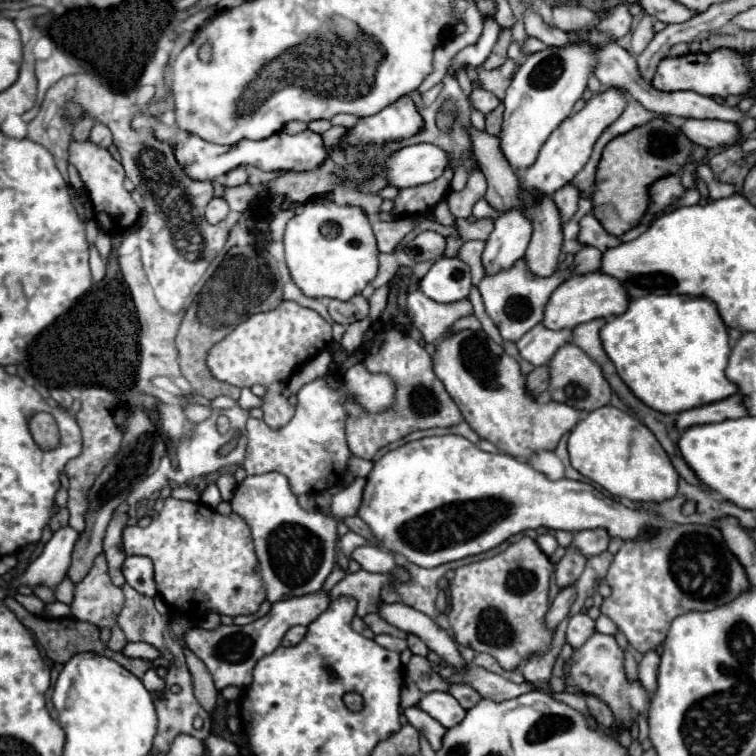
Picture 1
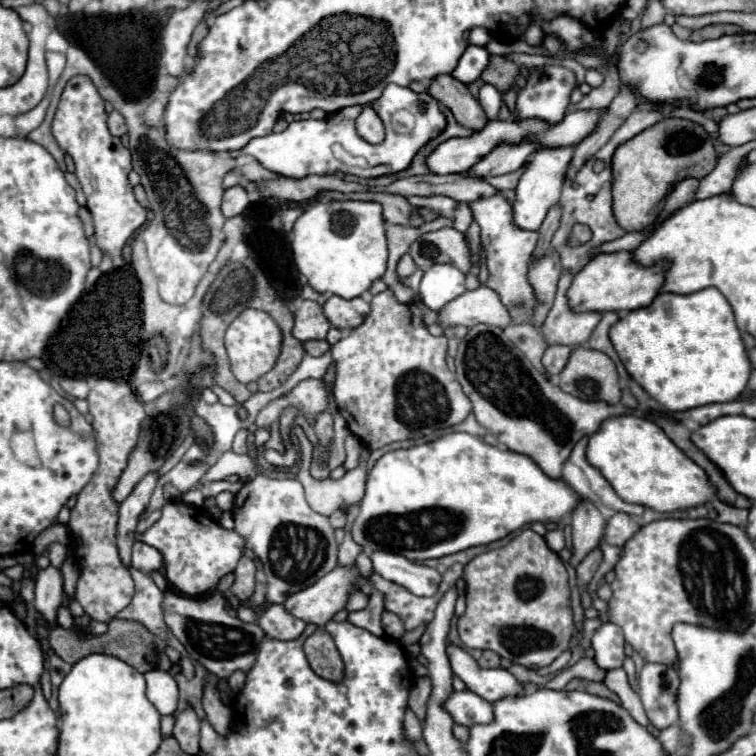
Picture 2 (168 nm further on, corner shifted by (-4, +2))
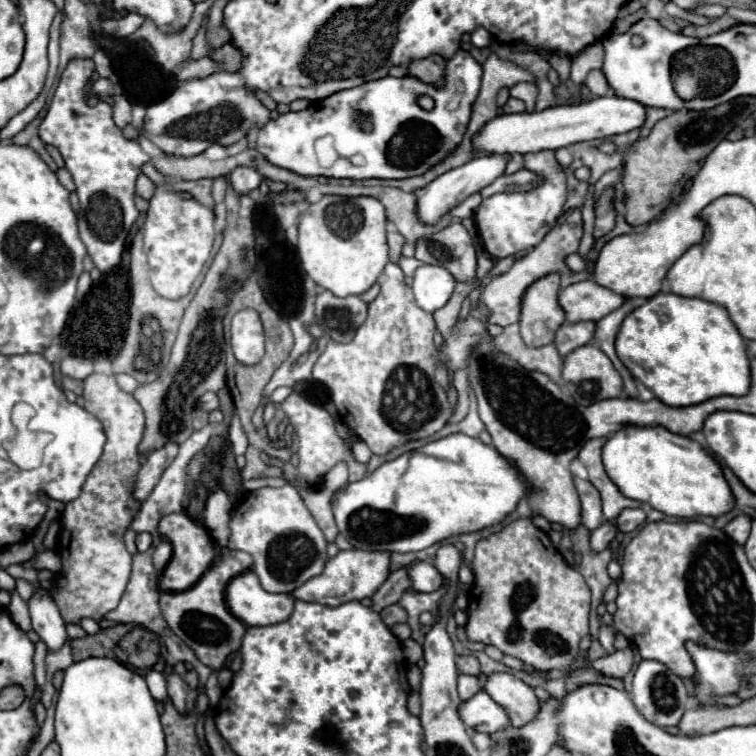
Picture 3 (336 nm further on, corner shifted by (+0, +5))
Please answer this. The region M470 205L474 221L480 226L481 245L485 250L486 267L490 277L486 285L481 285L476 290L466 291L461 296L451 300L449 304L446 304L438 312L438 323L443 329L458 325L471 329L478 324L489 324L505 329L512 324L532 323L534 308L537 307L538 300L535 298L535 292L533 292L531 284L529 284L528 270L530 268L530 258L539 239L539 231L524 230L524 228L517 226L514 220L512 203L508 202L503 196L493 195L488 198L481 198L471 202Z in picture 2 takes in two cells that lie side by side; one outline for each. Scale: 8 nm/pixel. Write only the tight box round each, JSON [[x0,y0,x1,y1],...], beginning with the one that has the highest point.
[[471,195,539,324],[438,285,512,329]]

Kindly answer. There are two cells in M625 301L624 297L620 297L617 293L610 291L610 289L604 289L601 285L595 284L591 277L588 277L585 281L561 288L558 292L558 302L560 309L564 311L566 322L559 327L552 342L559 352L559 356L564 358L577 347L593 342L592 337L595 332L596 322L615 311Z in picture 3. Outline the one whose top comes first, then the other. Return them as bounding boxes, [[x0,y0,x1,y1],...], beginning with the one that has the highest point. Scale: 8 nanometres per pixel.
[[558,277,625,324],[552,321,596,358]]

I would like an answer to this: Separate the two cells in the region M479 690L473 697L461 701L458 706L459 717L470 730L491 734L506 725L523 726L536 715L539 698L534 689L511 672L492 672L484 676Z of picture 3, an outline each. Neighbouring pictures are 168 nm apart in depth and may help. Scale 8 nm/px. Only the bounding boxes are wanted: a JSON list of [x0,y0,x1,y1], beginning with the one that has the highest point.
[[481,672,539,726],[458,690,510,734]]

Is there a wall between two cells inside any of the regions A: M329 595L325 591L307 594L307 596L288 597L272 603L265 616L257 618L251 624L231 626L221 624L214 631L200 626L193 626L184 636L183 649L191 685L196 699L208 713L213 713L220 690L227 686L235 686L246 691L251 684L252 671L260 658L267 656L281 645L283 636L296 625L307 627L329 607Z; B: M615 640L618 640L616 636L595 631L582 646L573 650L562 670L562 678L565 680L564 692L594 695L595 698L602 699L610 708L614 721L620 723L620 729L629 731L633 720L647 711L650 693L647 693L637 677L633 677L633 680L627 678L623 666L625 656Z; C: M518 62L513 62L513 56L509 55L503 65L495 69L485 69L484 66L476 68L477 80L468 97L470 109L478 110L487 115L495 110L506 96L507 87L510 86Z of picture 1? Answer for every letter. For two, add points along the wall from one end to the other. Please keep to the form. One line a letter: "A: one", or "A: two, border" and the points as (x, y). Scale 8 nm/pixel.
A: two, border (183, 646), (185, 645), (203, 663), (210, 673), (218, 692)
B: one
C: two, border (474, 87), (483, 87), (500, 101)

